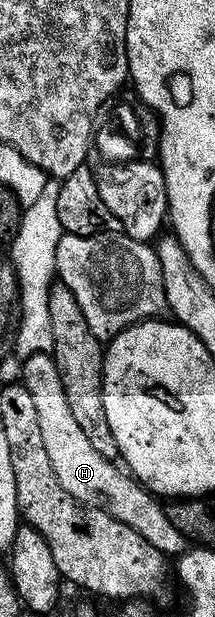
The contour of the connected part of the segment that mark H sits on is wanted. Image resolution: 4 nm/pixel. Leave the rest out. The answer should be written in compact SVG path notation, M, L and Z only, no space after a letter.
M48 352L31 354L24 357L21 363L20 383L24 384L27 394L31 394L31 399L35 402L35 414L39 421L39 431L43 438L43 447L47 450L47 458L51 461L51 470L55 470L55 478L59 478L59 486L71 494L80 504L86 508L104 509L110 516L115 517L119 522L131 526L135 534L147 538L155 550L168 554L176 558L186 551L187 541L179 530L175 530L171 518L167 518L162 501L154 493L150 492L144 484L138 482L128 471L122 470L114 461L103 458L99 450L91 447L91 442L83 435L83 430L76 424L75 418L71 414L67 403L67 394L63 394L63 381L59 378L59 370L55 370L55 362Z

